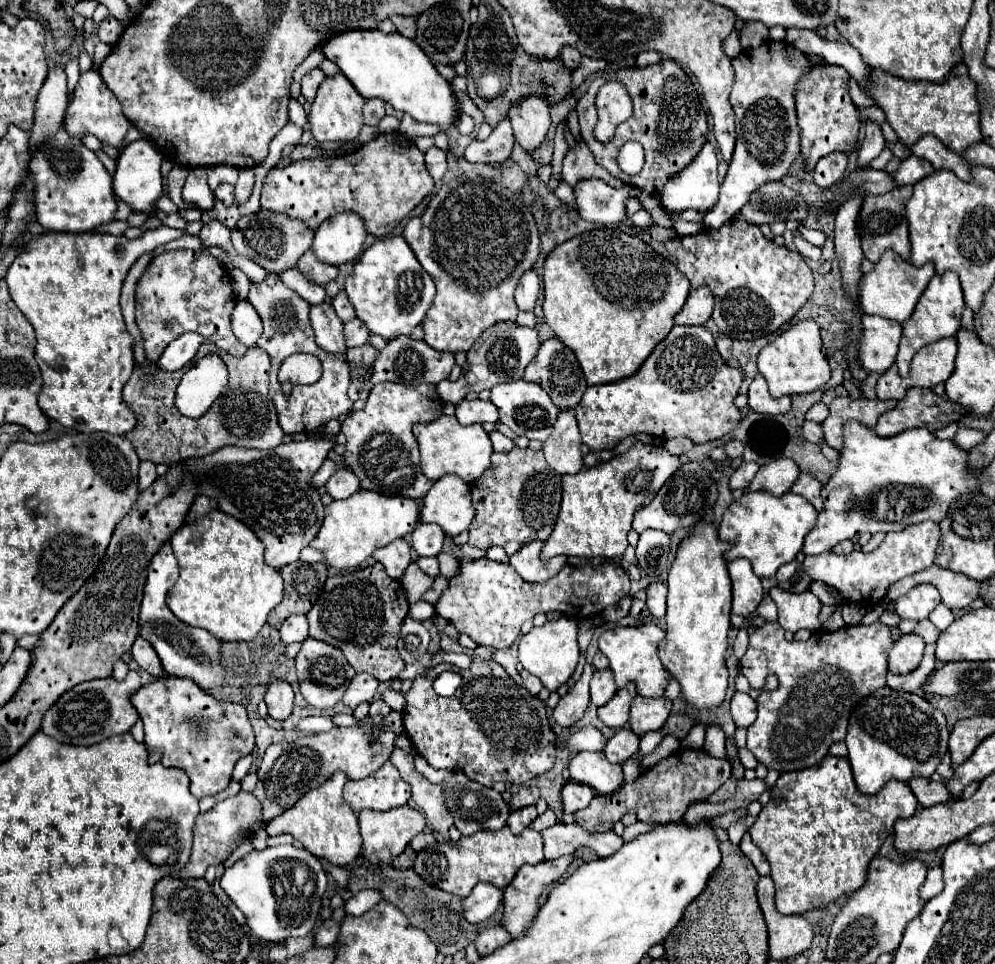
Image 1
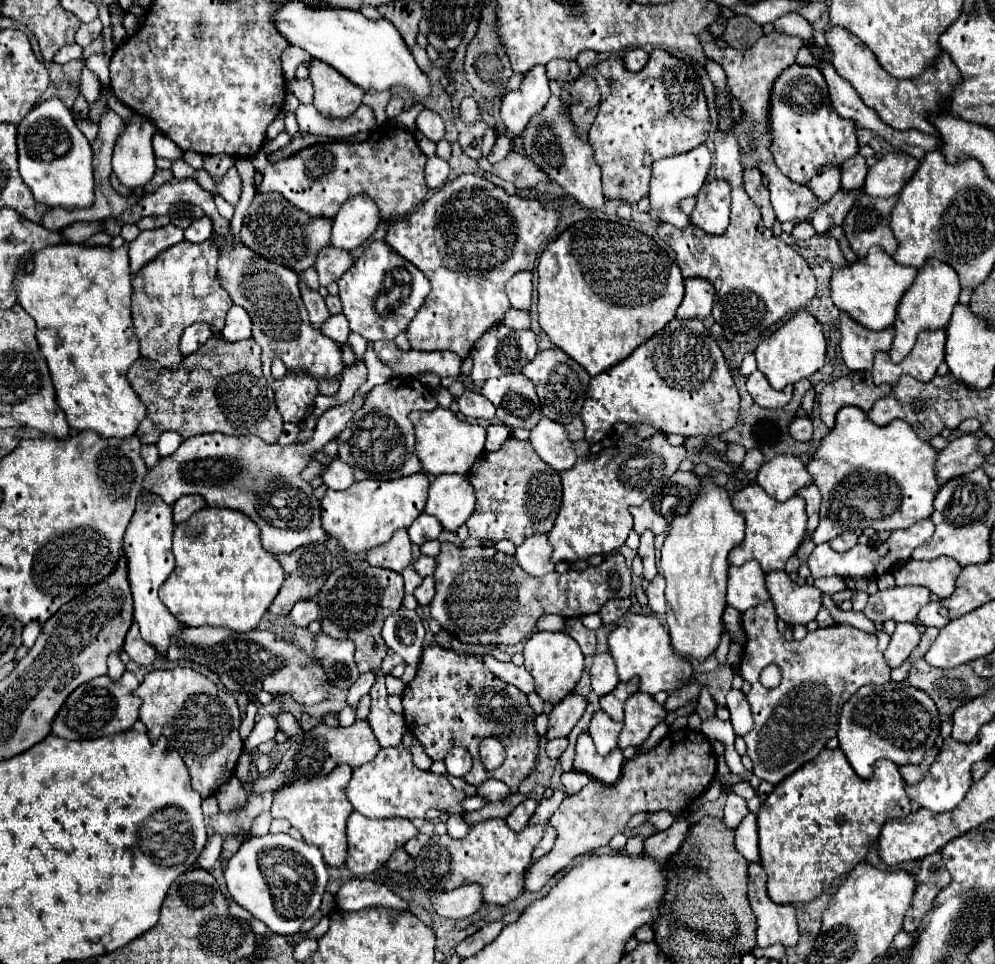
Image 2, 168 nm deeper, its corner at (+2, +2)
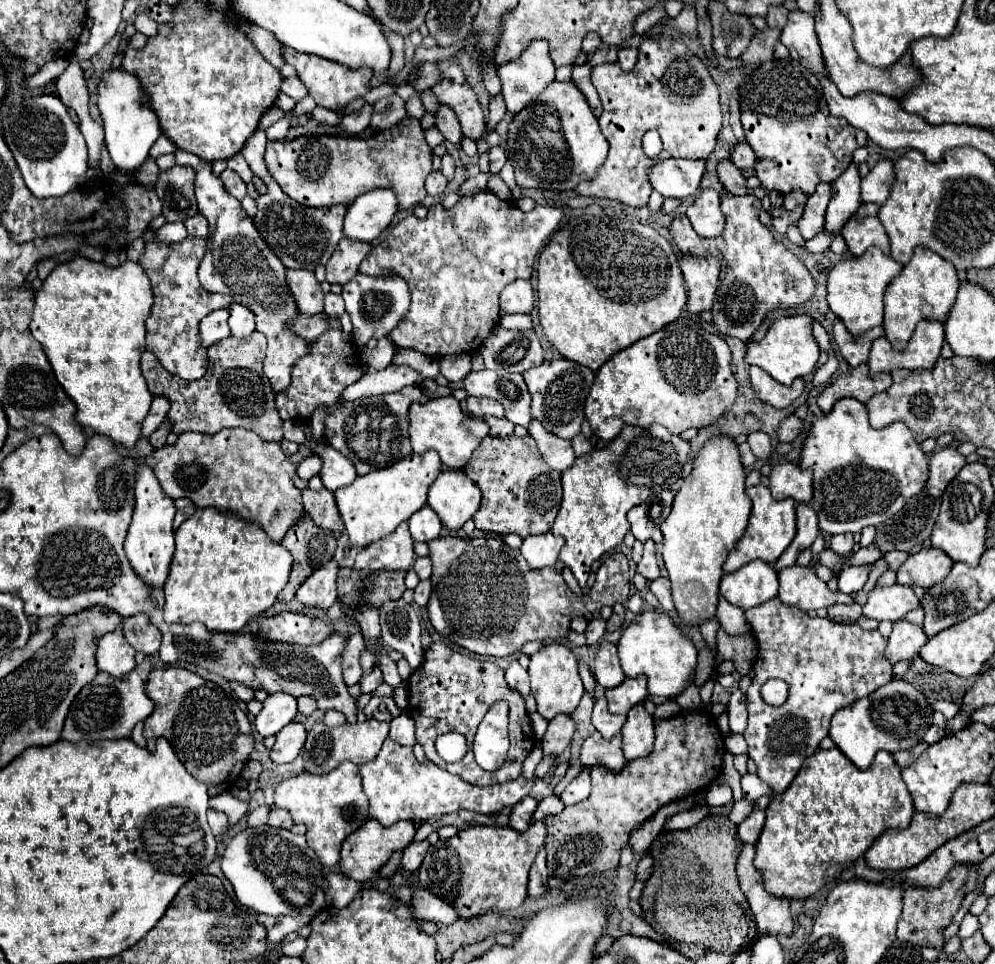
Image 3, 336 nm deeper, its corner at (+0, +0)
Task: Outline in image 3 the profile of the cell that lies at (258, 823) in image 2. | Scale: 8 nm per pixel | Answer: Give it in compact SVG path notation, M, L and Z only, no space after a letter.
M261 805L257 809L253 809L247 817L247 825L249 827L261 827L261 825L267 825L267 819L269 819L269 807L267 805Z

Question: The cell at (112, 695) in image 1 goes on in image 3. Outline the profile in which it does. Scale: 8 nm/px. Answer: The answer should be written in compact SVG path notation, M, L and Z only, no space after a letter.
M131 671L127 677L109 677L99 673L91 683L87 683L75 701L71 703L69 715L61 739L65 741L101 741L101 739L123 739L131 737L135 723L149 717L153 711L153 701L143 691L143 681L137 671Z

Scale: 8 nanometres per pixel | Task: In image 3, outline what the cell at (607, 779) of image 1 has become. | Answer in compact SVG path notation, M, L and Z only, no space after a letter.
M599 733L589 735L581 747L579 761L583 767L605 767L609 771L619 773L625 767L621 735L615 735L611 741L605 741Z

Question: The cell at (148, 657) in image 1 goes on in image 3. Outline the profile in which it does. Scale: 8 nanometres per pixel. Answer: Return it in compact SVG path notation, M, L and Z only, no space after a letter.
M139 613L133 617L123 619L123 635L127 643L145 655L153 655L161 647L161 635L159 629L149 621L147 615Z

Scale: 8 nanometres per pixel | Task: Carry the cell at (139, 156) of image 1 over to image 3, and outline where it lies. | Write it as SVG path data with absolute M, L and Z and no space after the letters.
M109 67L103 73L103 83L99 85L99 109L103 117L105 143L109 155L119 171L135 173L149 157L149 149L161 135L161 127L157 115L147 107L145 93L135 75L121 71L121 67Z

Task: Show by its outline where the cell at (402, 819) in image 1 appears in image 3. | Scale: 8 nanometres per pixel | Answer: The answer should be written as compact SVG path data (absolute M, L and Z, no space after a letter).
M367 819L355 833L351 833L345 841L343 841L343 849L341 849L341 873L355 879L357 883L365 883L373 877L373 873L377 873L387 859L391 857L393 851L401 851L405 849L409 843L413 843L415 837L415 825L413 821L399 821L391 827L383 827L377 819Z

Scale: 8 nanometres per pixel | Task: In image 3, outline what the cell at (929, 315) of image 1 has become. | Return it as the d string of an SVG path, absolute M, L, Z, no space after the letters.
M917 247L913 259L903 267L901 275L887 287L885 293L885 337L889 339L895 351L903 351L917 327L919 321L939 321L945 323L955 295L959 289L959 279L955 267L943 257L935 255L931 249Z

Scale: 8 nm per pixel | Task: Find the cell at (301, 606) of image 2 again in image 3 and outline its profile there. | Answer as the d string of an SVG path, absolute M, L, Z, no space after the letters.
M331 559L321 569L317 569L311 577L307 577L307 581L297 591L299 603L303 603L307 607L317 607L323 611L329 609L337 599L337 587L335 587L337 571L339 571L339 567Z

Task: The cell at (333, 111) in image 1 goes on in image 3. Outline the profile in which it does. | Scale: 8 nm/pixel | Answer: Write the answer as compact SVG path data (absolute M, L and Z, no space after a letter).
M285 47L283 51L287 63L295 65L297 69L297 75L299 79L305 83L305 87L309 89L309 95L315 99L315 103L319 107L325 107L325 109L331 109L331 111L339 111L339 109L345 109L347 103L351 103L353 99L357 97L365 97L371 87L369 87L369 81L371 81L371 71L369 69L361 69L361 71L351 71L339 63L333 63L333 61L327 61L323 57L317 57L317 55L307 55L307 53L297 53L295 49L291 47Z

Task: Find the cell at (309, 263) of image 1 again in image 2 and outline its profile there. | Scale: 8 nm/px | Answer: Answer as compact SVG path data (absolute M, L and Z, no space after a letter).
M325 247L319 257L317 257L317 263L315 263L315 269L319 273L319 281L323 287L327 287L331 281L339 281L341 275L353 265L353 255L345 249L339 249L339 247Z

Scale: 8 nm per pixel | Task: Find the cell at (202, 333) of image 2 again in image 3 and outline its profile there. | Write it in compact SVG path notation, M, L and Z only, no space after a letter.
M213 311L207 317L201 319L199 323L199 341L203 347L209 347L211 343L217 343L225 337L229 337L229 327L227 327L227 317L229 311Z

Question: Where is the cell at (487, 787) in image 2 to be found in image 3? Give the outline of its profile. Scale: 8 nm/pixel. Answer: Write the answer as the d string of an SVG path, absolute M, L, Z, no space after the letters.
M387 739L379 751L379 755L371 761L361 765L361 779L363 779L363 791L369 797L369 815L373 819L379 819L379 823L383 825L393 825L401 819L411 819L411 821L427 821L435 815L445 815L445 813L455 813L461 809L469 809L475 813L497 813L507 805L517 805L525 795L529 795L533 781L525 781L523 777L511 781L511 783L503 783L503 785L491 785L491 787L471 787L469 783L465 783L461 777L447 773L441 767L435 767L435 763L427 761L427 763L419 763L413 755L411 747L403 747L399 743L395 743L393 739Z

